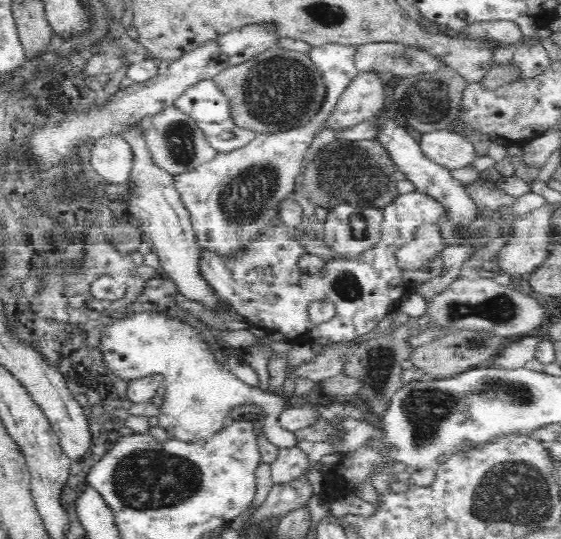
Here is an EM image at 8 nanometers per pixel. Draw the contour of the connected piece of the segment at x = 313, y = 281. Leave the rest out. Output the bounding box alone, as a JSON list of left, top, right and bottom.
[198,190,444,344]

